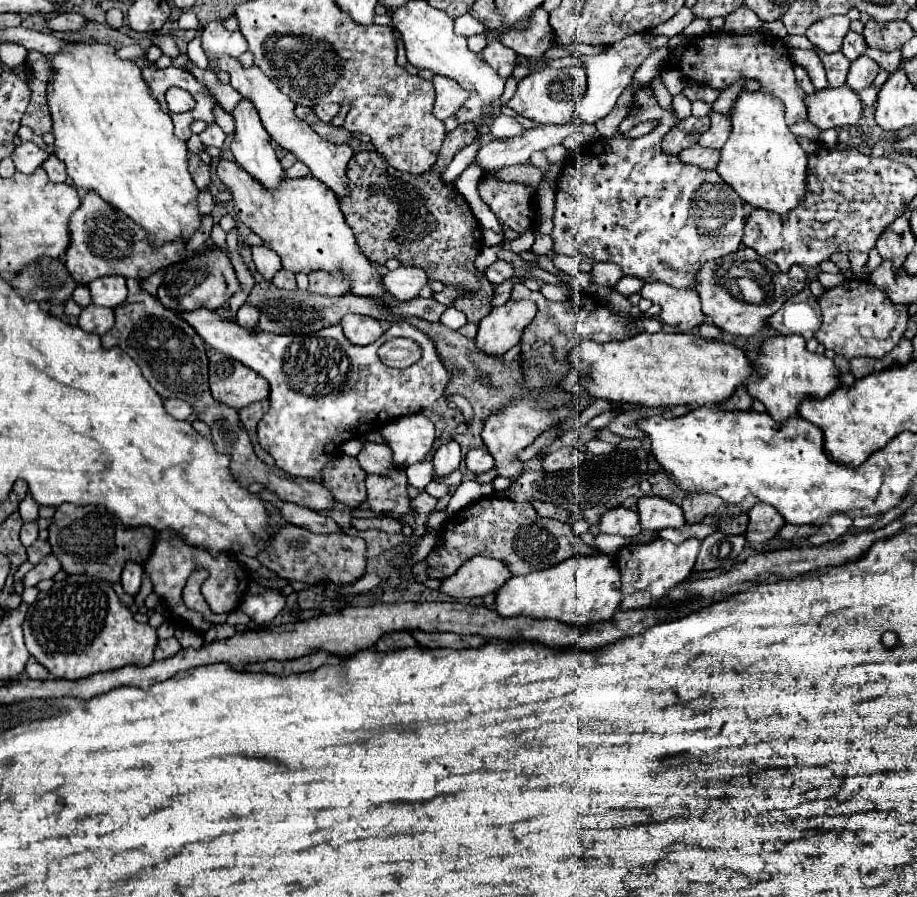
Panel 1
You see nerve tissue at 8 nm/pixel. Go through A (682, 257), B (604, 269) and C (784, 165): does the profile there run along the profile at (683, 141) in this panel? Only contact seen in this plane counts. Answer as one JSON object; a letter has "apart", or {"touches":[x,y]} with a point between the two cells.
{"A":{"touches":[665,136]},"B":"apart","C":"apart"}

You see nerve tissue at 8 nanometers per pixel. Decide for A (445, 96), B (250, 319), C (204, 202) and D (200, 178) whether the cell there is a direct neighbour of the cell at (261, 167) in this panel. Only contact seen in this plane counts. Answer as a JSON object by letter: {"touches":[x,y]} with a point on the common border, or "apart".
{"A":"apart","B":"apart","C":"apart","D":"apart"}

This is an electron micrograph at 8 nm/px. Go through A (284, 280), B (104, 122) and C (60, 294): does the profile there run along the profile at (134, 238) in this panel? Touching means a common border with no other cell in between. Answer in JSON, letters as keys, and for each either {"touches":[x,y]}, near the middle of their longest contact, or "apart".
{"A":"apart","B":{"touches":[135,221]},"C":{"touches":[69,271]}}

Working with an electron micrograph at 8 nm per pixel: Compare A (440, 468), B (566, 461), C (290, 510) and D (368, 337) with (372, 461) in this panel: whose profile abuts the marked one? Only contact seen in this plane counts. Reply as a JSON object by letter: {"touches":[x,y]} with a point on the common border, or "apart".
{"A":"apart","B":"apart","C":"apart","D":"apart"}

